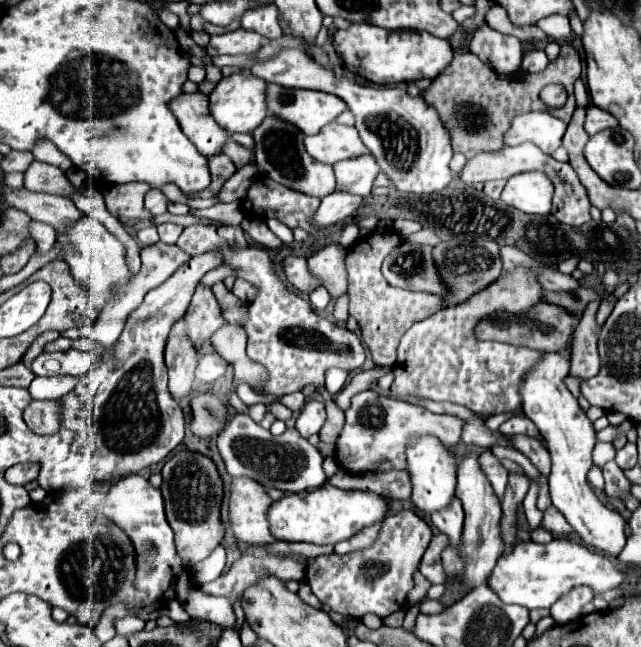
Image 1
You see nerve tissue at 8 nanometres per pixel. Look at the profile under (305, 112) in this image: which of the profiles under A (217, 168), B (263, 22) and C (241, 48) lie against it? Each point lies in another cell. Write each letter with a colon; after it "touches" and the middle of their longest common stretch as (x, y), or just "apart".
A: apart
B: apart
C: apart

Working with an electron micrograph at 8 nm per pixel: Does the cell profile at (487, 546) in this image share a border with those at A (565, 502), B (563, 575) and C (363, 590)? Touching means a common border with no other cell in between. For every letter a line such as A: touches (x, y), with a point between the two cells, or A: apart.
A: apart
B: touches (494, 566)
C: apart

